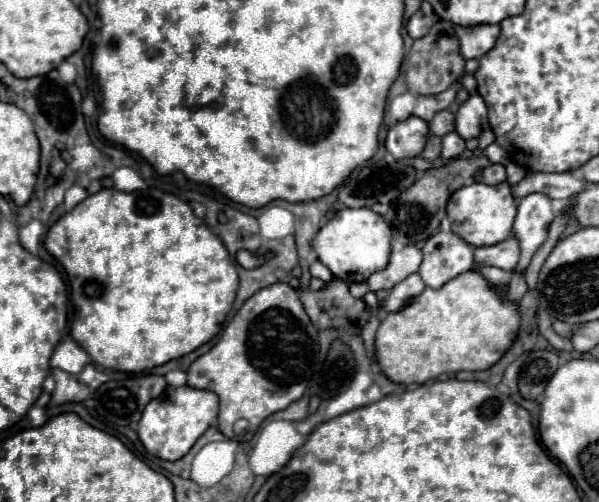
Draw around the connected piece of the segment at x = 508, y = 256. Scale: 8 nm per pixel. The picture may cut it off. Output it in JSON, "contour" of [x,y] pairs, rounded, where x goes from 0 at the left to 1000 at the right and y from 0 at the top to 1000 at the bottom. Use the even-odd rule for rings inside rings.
{"contour":[[[858,468],[828,488],[791,496],[791,524],[825,528],[825,532],[835,532],[851,544],[861,536],[865,520],[868,520],[868,488],[861,484]]]}

